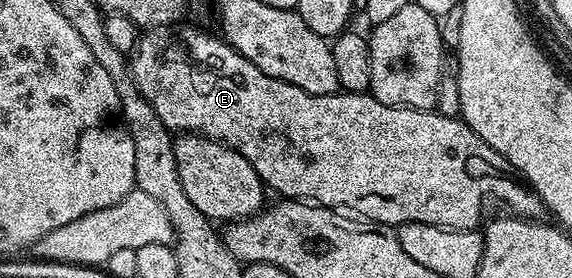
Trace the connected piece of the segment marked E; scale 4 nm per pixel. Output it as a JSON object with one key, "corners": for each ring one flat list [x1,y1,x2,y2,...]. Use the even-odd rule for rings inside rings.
{"corners":[[183,27,179,28,181,31,177,33,176,40,173,43,168,43,169,32,164,29,152,29,147,33,141,34,140,41,130,56,134,85,142,93,142,97,150,105,150,109,154,109,154,113,158,113,158,117,162,117,162,125,166,125,169,131,204,135,208,139,214,140,215,143,226,144,242,157,246,157,246,161,250,161,250,165,258,173,258,177,265,188,272,190,273,187,280,194,280,197,307,201,333,209,347,209,349,212,355,213,357,216,373,223,387,223,389,225,425,223,435,227,445,227,451,231,477,230,485,218,484,210,491,205,492,199,496,203,501,203,504,206,501,208,505,212,529,221,539,220,543,216,540,214,545,214,546,208,543,201,536,196,535,191,525,186,519,178,516,178,516,180,507,179,504,175,471,175,468,172,476,167,476,151,474,148,468,147,468,143,479,144,480,138,478,133,474,133,474,129,470,129,470,125,464,122,463,118,451,119,440,114,435,109,419,111,413,107,387,107,382,105,382,101,378,101,370,93,311,95,302,89,298,89,298,85,290,85,286,81,275,79,266,73,262,73,262,69,258,69,258,65,254,65,249,59,242,57,242,53,238,53,236,48,221,38,219,34,216,34,217,36,207,35,206,32,199,31,196,27]]}

